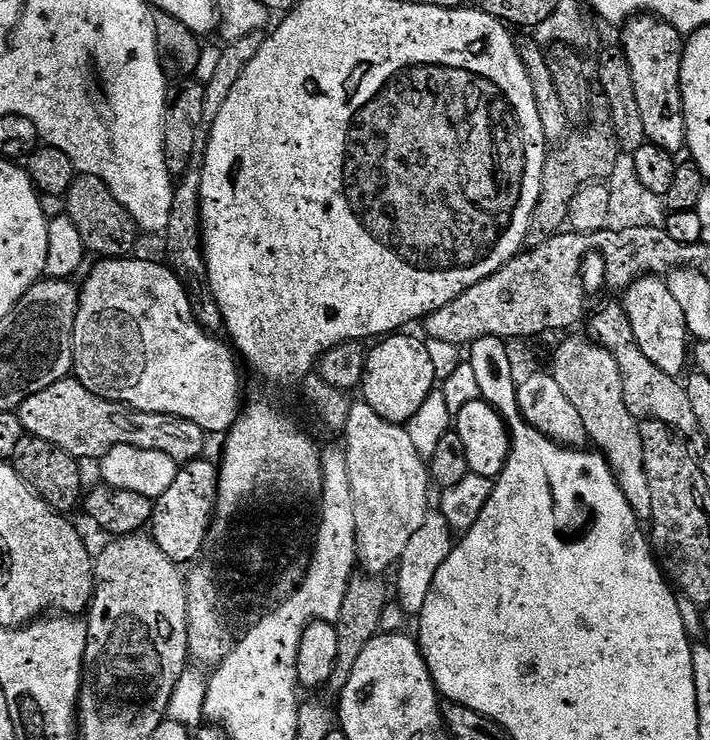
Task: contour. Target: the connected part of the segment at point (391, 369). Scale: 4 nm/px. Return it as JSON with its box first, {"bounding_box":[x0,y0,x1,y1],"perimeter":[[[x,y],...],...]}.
{"bounding_box":[362,334,438,425],"perimeter":[[[408,334],[386,336],[371,345],[364,371],[362,400],[363,403],[374,406],[382,418],[406,425],[437,387],[438,381],[425,341],[416,336],[404,335]]]}

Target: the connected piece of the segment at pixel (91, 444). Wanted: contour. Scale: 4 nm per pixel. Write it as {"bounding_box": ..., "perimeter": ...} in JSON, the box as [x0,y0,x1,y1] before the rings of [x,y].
{"bounding_box":[18,378,206,462],"perimeter":[[[74,378],[54,382],[54,386],[46,386],[38,394],[30,394],[26,402],[22,402],[18,415],[27,435],[42,438],[42,442],[50,442],[81,462],[99,461],[114,446],[138,446],[142,450],[158,450],[162,454],[170,454],[177,462],[198,460],[205,455],[204,440],[206,433],[197,424],[183,420],[177,416],[163,416],[153,412],[140,412],[137,408],[129,408],[126,404],[115,404],[106,398],[98,398],[98,394],[90,394],[86,386],[82,386]]]}

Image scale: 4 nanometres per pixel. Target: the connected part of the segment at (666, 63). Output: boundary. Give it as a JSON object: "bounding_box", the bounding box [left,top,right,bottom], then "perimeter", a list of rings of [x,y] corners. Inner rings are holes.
{"bounding_box":[622,14,688,154],"perimeter":[[[651,14],[633,16],[623,25],[622,31],[622,47],[626,62],[630,62],[634,95],[638,97],[638,110],[642,114],[642,126],[646,129],[646,141],[673,154],[683,153],[688,142],[680,89],[685,37],[674,26]]]}

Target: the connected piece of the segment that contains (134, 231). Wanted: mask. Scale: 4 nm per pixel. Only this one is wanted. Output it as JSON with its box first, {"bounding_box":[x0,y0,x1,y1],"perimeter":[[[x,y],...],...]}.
{"bounding_box":[66,175,138,258],"perimeter":[[[77,175],[69,187],[66,201],[66,214],[74,226],[78,226],[78,234],[82,234],[82,242],[91,255],[93,252],[96,258],[128,258],[135,253],[132,251],[136,248],[138,229],[134,218],[130,218],[126,206],[110,194],[110,186],[106,186],[102,178]]]}

